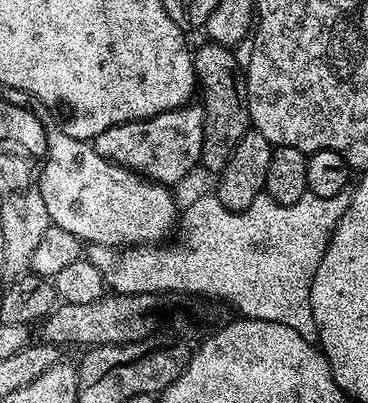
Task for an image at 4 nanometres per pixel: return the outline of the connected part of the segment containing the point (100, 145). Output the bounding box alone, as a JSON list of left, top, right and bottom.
[94,104,204,184]

